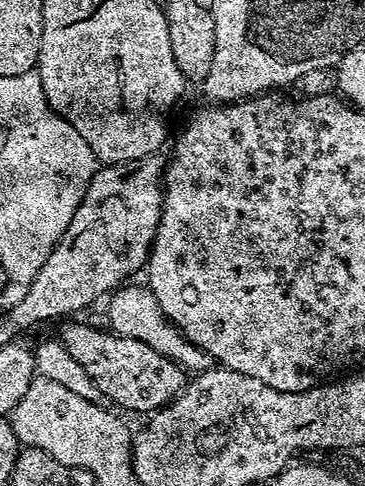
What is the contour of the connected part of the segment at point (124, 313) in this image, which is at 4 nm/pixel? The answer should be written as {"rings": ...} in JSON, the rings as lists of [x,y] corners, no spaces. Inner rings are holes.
{"rings":[[[122,285],[108,296],[107,310],[111,315],[113,334],[131,337],[135,341],[143,341],[147,345],[151,345],[151,349],[163,353],[163,357],[175,361],[189,373],[200,373],[210,370],[214,366],[215,360],[212,356],[203,349],[199,349],[178,331],[177,326],[165,316],[163,309],[159,309],[155,297],[148,289],[144,286],[129,286]]]}

